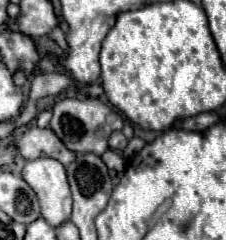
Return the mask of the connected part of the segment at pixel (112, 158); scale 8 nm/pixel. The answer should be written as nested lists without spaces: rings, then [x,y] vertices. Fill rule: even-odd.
[[[107,150],[107,152],[103,152],[101,160],[107,164],[107,168],[111,168],[111,170],[117,170],[119,174],[125,170],[125,160],[123,160],[123,158],[121,158],[117,152],[113,152],[113,150]]]

